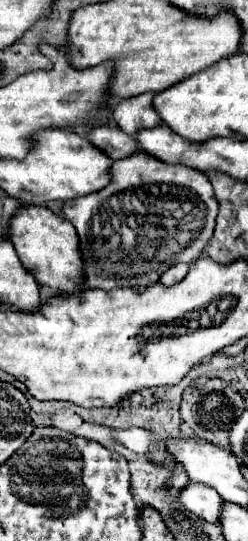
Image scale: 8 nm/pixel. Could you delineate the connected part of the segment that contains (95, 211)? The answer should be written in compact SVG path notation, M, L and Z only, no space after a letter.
M136 152L112 164L112 180L106 188L64 202L64 218L68 218L80 236L80 250L84 258L84 288L114 290L120 286L146 288L160 280L160 276L178 262L194 262L202 256L204 246L214 234L220 204L208 176L184 164L166 164L152 154Z

